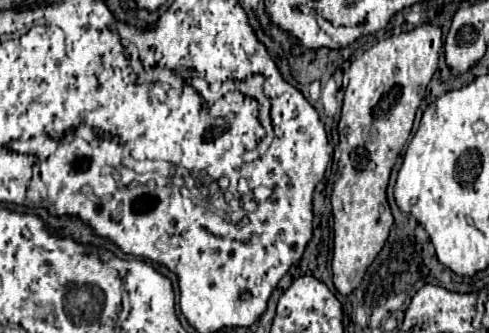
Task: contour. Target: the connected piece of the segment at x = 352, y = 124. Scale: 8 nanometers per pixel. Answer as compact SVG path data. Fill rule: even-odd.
M424 23L412 31L378 41L350 65L350 83L344 93L342 117L338 123L342 155L330 197L334 213L332 271L334 285L342 295L352 293L360 285L364 271L382 251L394 225L386 201L390 171L410 137L416 109L438 69L440 49L442 29Z

